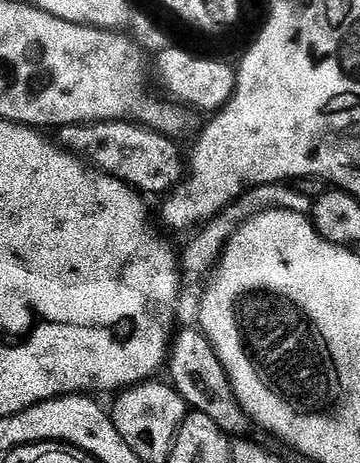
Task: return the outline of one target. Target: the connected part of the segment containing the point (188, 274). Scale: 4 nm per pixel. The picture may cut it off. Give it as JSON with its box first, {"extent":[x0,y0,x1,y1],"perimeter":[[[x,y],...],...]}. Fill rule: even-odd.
{"extent":[180,183,313,284],"perimeter":[[[285,183],[260,185],[247,190],[235,202],[223,209],[216,217],[205,223],[192,237],[194,237],[180,252],[180,272],[183,281],[190,284],[199,284],[207,277],[217,265],[221,252],[226,247],[227,240],[238,231],[239,227],[253,215],[266,210],[294,211],[297,214],[309,215],[313,211],[313,199],[300,193],[295,187]]]}

